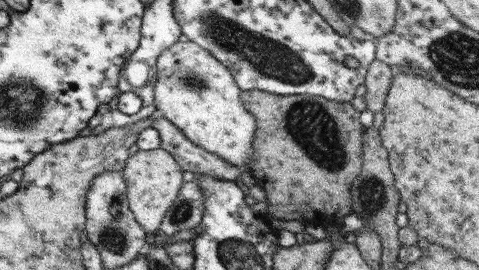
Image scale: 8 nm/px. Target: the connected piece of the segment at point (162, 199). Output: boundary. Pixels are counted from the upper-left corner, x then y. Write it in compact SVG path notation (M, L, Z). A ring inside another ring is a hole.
M161 147L149 151L137 150L125 160L121 174L126 185L128 208L145 233L153 233L160 227L164 213L175 201L183 183L181 173L182 169L173 156Z

